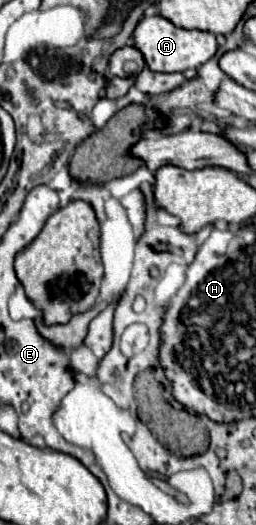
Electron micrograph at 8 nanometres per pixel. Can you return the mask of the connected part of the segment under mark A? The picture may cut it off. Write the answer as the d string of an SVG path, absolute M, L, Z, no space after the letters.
M151 16L143 18L135 32L135 48L139 48L145 56L145 62L151 70L155 72L185 72L185 70L197 70L203 66L209 58L215 56L217 52L217 38L211 32L201 32L201 30L185 30L175 26L163 16Z

